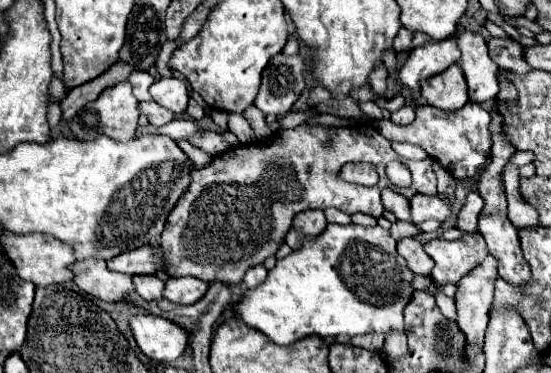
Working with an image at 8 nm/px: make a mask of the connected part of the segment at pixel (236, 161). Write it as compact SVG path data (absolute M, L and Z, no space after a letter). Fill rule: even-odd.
M369 123L339 127L339 129L329 129L321 125L299 125L295 129L285 129L277 133L277 137L269 143L249 143L229 149L213 157L211 163L207 163L203 169L191 169L191 185L187 187L187 193L183 193L183 197L179 199L179 205L175 205L175 209L171 211L171 217L167 217L167 225L161 233L165 273L169 277L191 275L205 283L211 281L221 281L225 285L239 283L249 267L259 265L263 263L263 259L275 255L275 251L285 239L285 233L291 227L293 217L301 211L335 207L347 215L367 213L373 217L381 217L383 213L381 189L391 187L391 181L385 175L385 163L393 159L405 163L411 171L411 185L397 187L401 195L405 195L407 199L411 199L417 193L437 195L437 179L431 169L433 161L431 159L409 161L399 157L391 149L391 143ZM347 161L371 161L377 167L379 183L375 187L363 187L343 181L339 177L339 171Z

